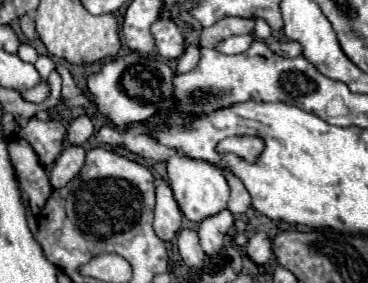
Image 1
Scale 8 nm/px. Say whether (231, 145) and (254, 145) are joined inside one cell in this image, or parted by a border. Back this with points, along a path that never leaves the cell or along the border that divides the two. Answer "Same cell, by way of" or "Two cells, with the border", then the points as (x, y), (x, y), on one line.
Same cell, by way of (242, 148)

